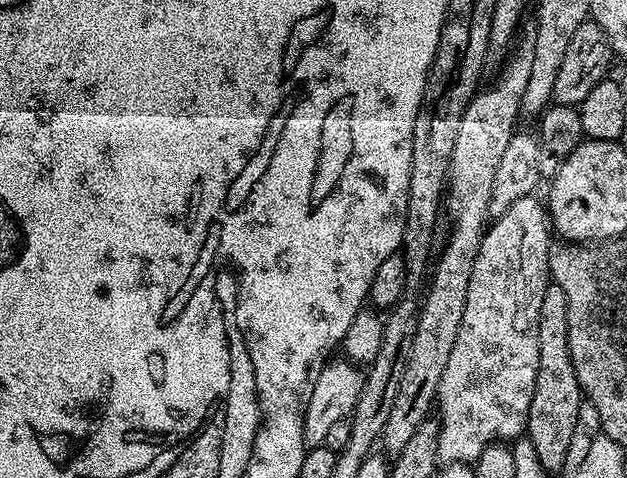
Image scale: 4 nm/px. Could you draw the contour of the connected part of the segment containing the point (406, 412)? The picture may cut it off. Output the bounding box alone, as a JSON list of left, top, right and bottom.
[380,30,535,453]

